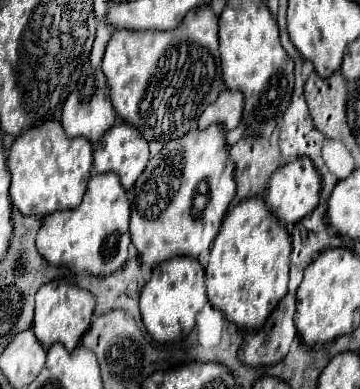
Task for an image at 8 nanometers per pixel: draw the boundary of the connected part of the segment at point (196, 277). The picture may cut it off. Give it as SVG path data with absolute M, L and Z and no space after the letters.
M174 256L152 270L150 282L142 288L140 294L140 312L142 322L150 336L156 342L176 342L180 336L188 336L196 324L196 314L208 302L204 288L204 268L200 262L188 256Z

